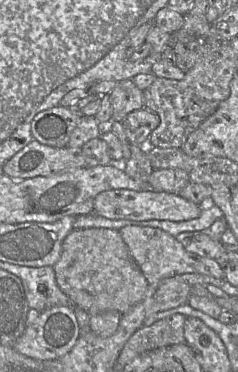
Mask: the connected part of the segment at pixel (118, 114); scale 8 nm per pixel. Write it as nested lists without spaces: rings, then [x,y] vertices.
[[[132,79],[117,82],[109,98],[113,109],[112,121],[123,122],[129,113],[144,108],[143,91]]]

